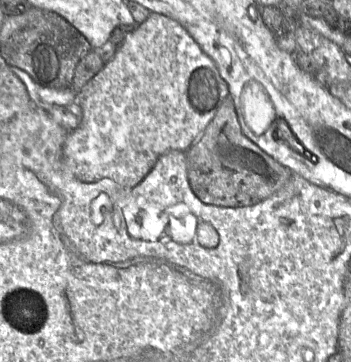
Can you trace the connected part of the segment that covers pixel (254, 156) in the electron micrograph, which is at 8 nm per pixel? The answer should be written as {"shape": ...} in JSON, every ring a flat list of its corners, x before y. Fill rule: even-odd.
{"shape":[[228,96,199,138,186,151,188,178,199,199,208,199,215,206,229,208,249,206,263,201,290,180,292,172,261,150,242,132,233,100]]}

